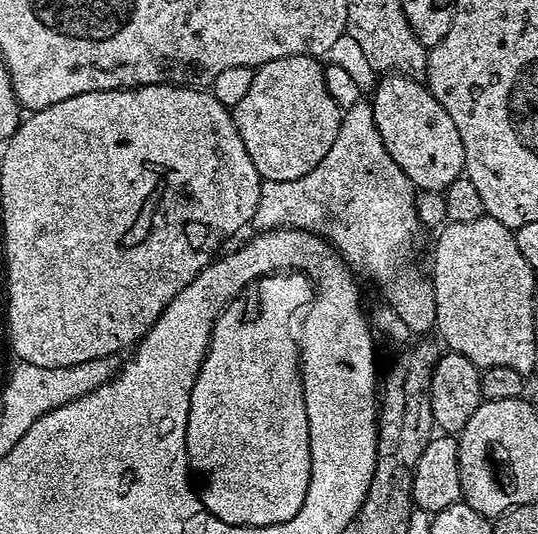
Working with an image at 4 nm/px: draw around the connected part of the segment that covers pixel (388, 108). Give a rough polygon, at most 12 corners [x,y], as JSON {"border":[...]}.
{"border":[[386,74],[376,130],[415,189],[466,171],[448,110],[421,79]]}

